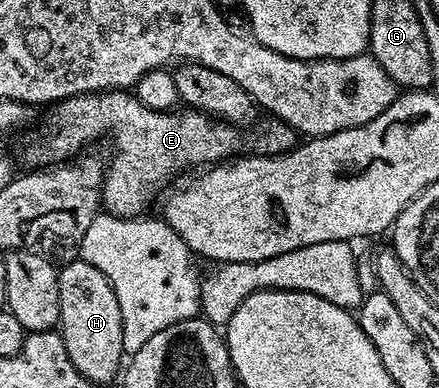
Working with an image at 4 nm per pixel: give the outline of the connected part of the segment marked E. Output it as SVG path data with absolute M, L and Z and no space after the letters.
M126 90L80 94L67 100L58 101L49 109L49 112L50 117L47 118L42 133L26 148L27 162L30 163L30 166L50 166L55 162L69 161L85 149L82 148L85 144L90 144L93 140L98 140L101 136L114 132L114 161L105 169L100 189L101 207L114 216L141 217L143 214L149 213L151 211L149 210L150 203L153 202L154 196L161 197L167 191L171 181L179 174L190 169L198 170L203 166L213 166L219 162L225 162L237 157L243 151L243 129L241 127L228 124L224 120L217 120L214 116L207 116L206 113L197 110L171 110L168 112L152 110L141 104L137 96Z

